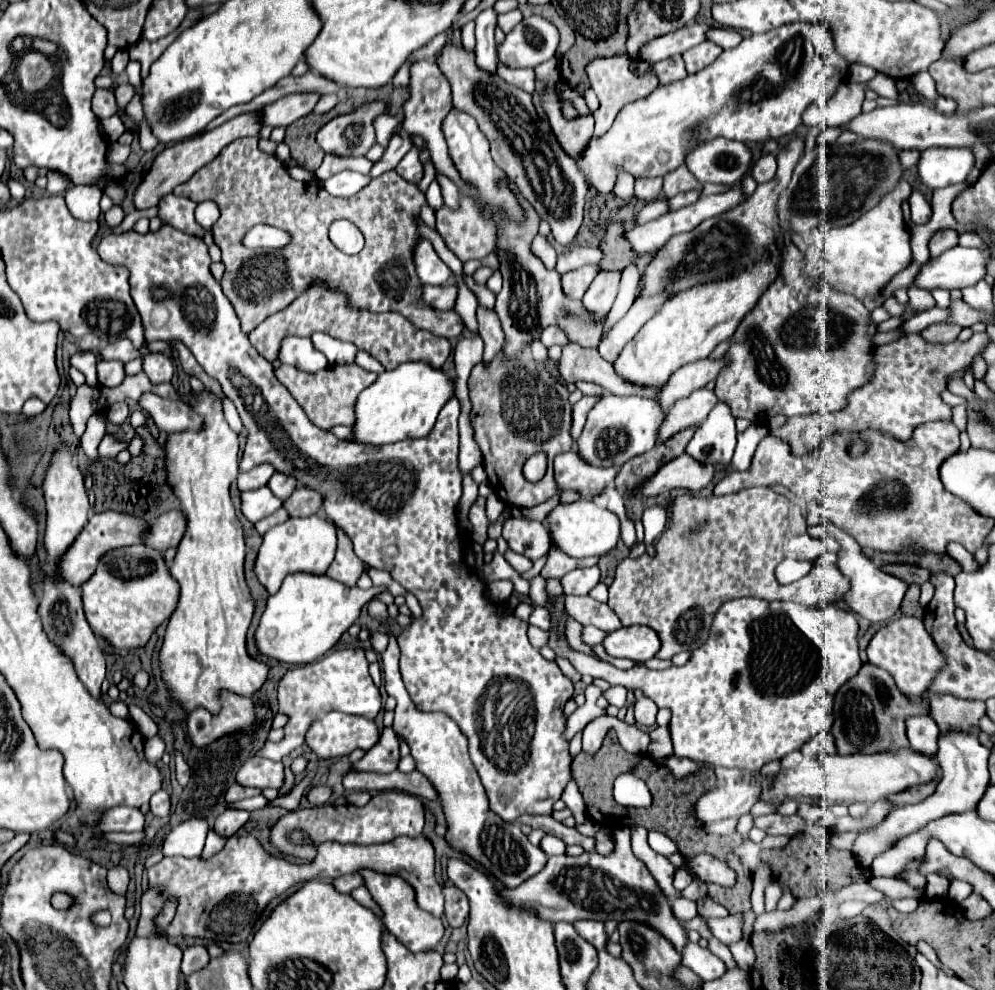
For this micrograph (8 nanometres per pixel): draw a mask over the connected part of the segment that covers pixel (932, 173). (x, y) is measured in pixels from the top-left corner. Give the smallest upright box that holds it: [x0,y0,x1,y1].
[919,148,975,188]

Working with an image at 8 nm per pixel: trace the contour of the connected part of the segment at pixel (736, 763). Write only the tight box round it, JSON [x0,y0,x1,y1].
[549,598,861,772]

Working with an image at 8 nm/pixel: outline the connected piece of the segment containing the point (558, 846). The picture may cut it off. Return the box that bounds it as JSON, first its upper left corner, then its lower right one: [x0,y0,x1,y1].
[541,836,565,856]

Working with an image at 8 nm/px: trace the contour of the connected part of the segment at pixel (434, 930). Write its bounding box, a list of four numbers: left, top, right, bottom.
[365,870,443,954]

